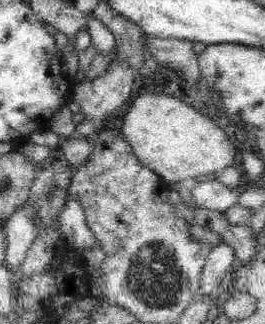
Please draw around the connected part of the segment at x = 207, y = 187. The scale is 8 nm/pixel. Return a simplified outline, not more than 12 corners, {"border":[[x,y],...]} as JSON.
{"border":[[194,182],[197,205],[220,212],[239,203],[242,188]]}

